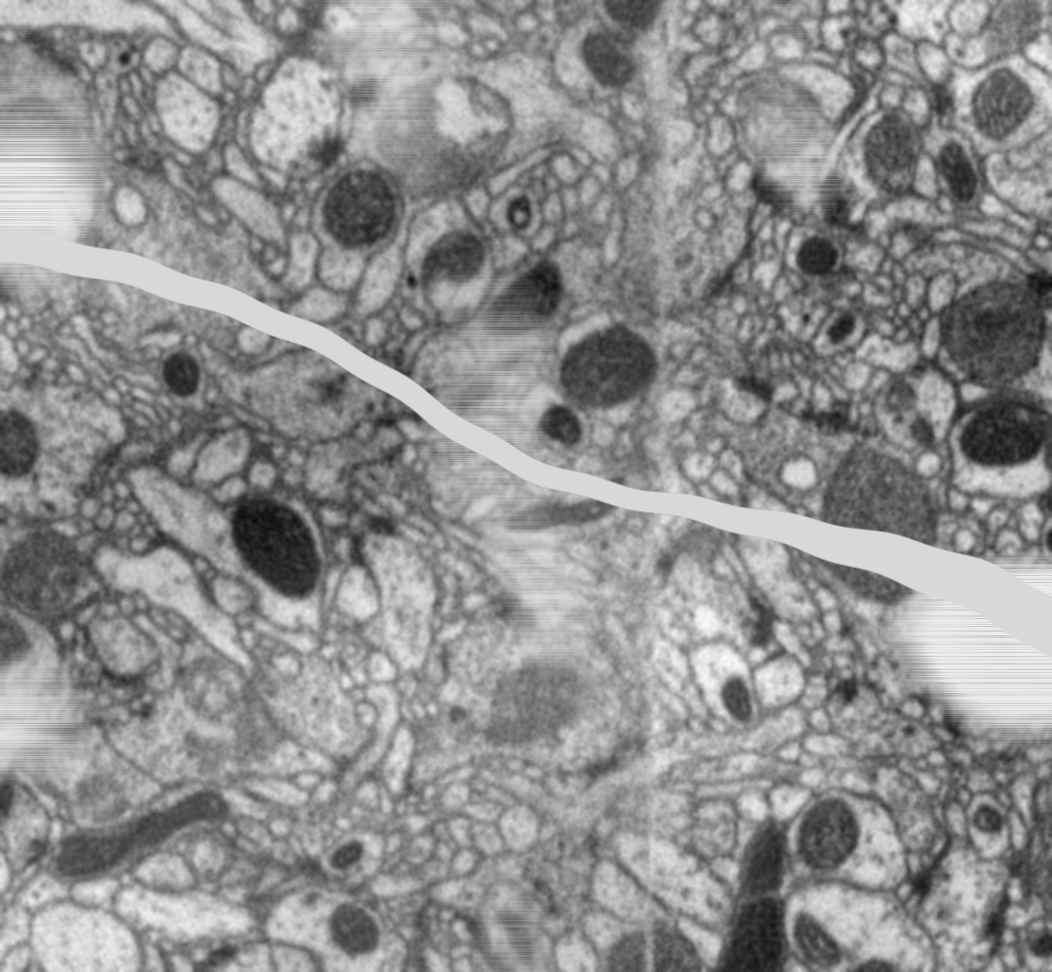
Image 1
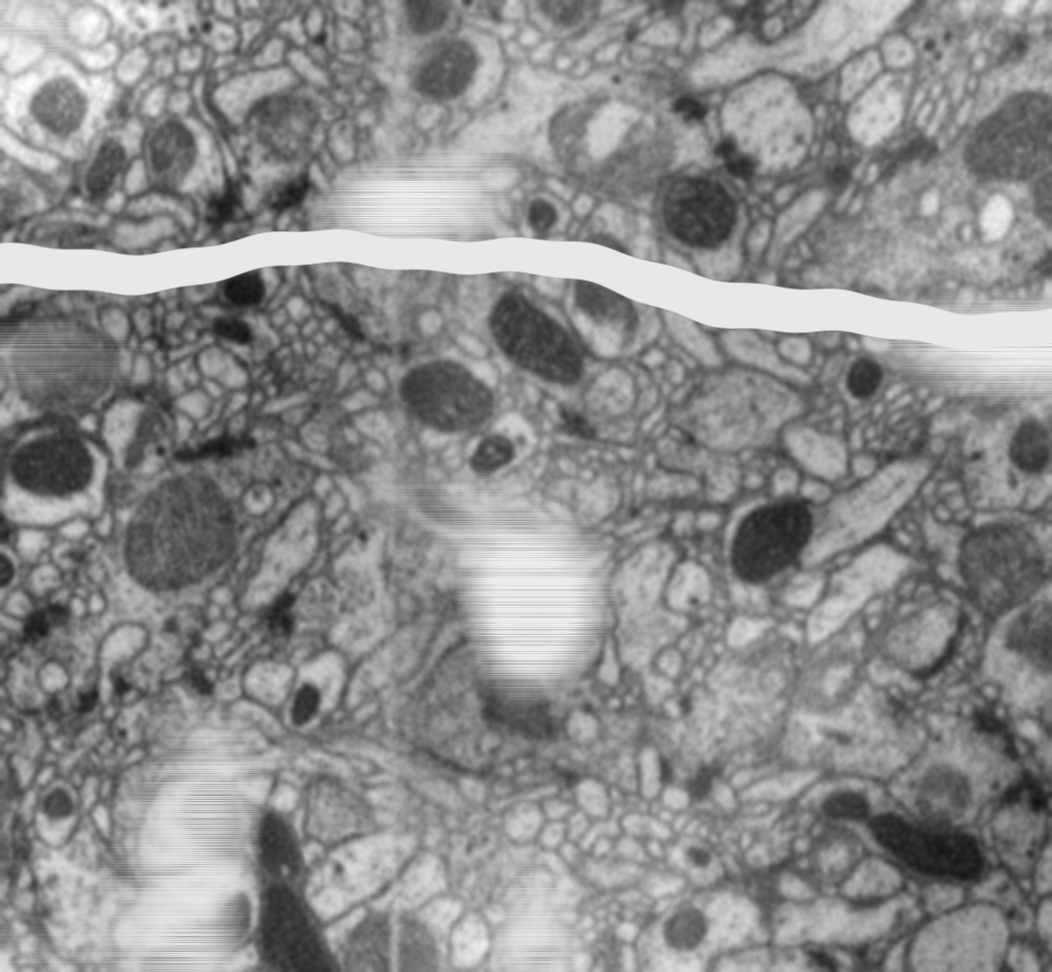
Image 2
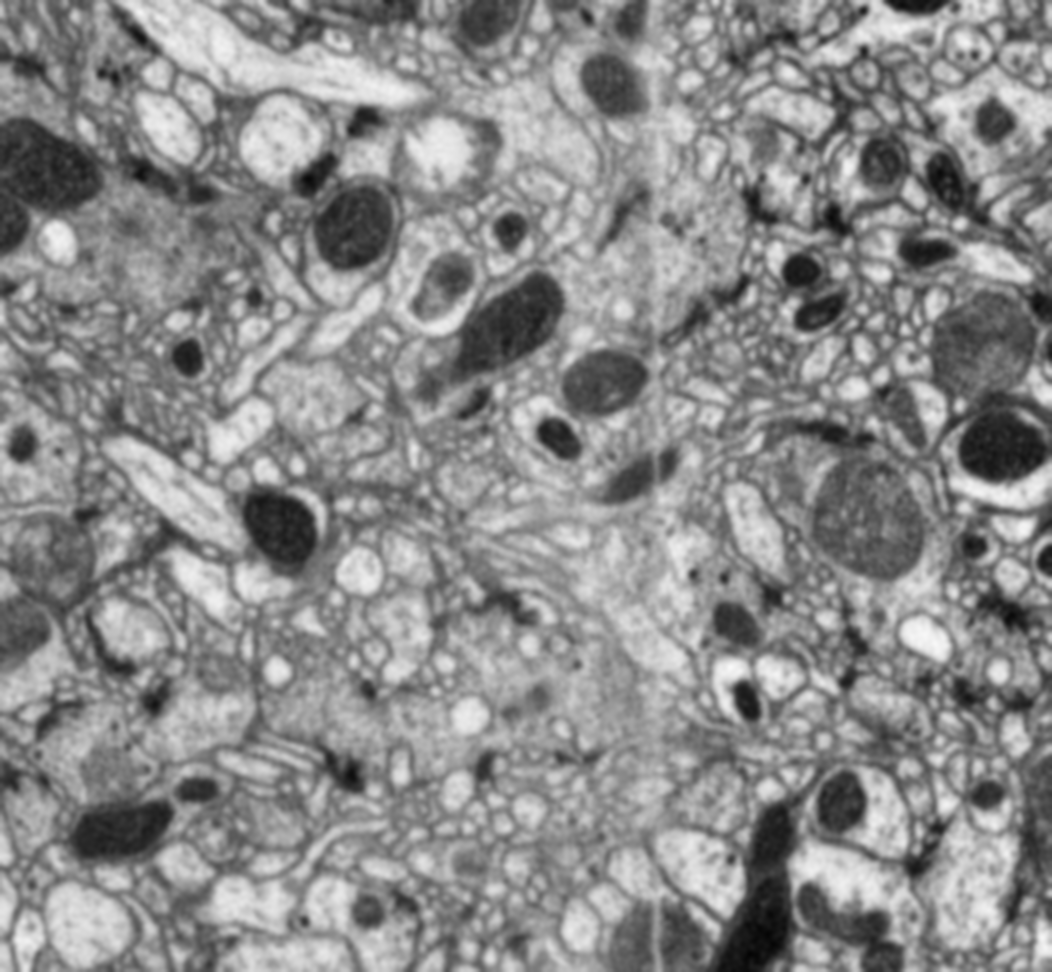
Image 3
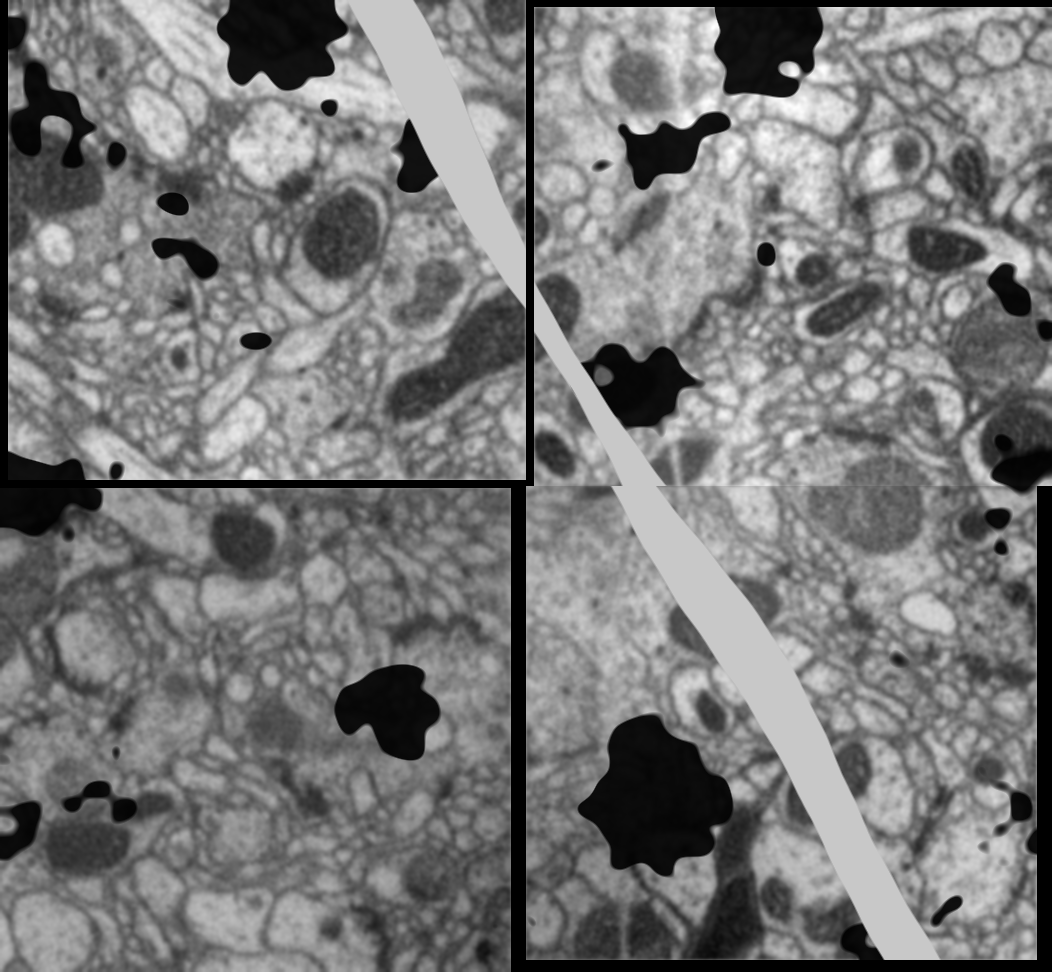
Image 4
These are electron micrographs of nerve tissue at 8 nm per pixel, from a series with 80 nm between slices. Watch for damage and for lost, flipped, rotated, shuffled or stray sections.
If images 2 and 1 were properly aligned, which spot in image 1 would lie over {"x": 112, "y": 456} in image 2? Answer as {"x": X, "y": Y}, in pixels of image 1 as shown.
{"x": 944, "y": 426}

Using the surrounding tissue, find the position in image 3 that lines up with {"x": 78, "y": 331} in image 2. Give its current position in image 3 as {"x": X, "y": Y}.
{"x": 972, "y": 311}

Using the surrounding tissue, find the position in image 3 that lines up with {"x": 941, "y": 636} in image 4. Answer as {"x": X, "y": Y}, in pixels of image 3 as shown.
{"x": 935, "y": 662}

